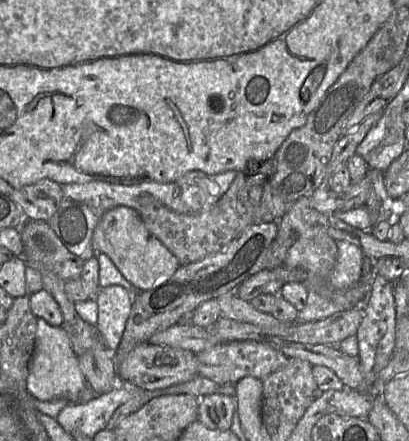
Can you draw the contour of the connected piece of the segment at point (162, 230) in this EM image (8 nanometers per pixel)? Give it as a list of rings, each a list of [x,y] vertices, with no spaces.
[[[238,172],[226,193],[209,209],[196,214],[181,214],[166,207],[153,197],[142,197],[139,200],[137,212],[139,213],[147,230],[157,238],[179,261],[180,265],[188,265],[202,260],[206,256],[221,250],[230,243],[248,226],[262,223],[262,208],[257,206],[245,206],[239,199],[238,193],[247,181],[247,172]]]

